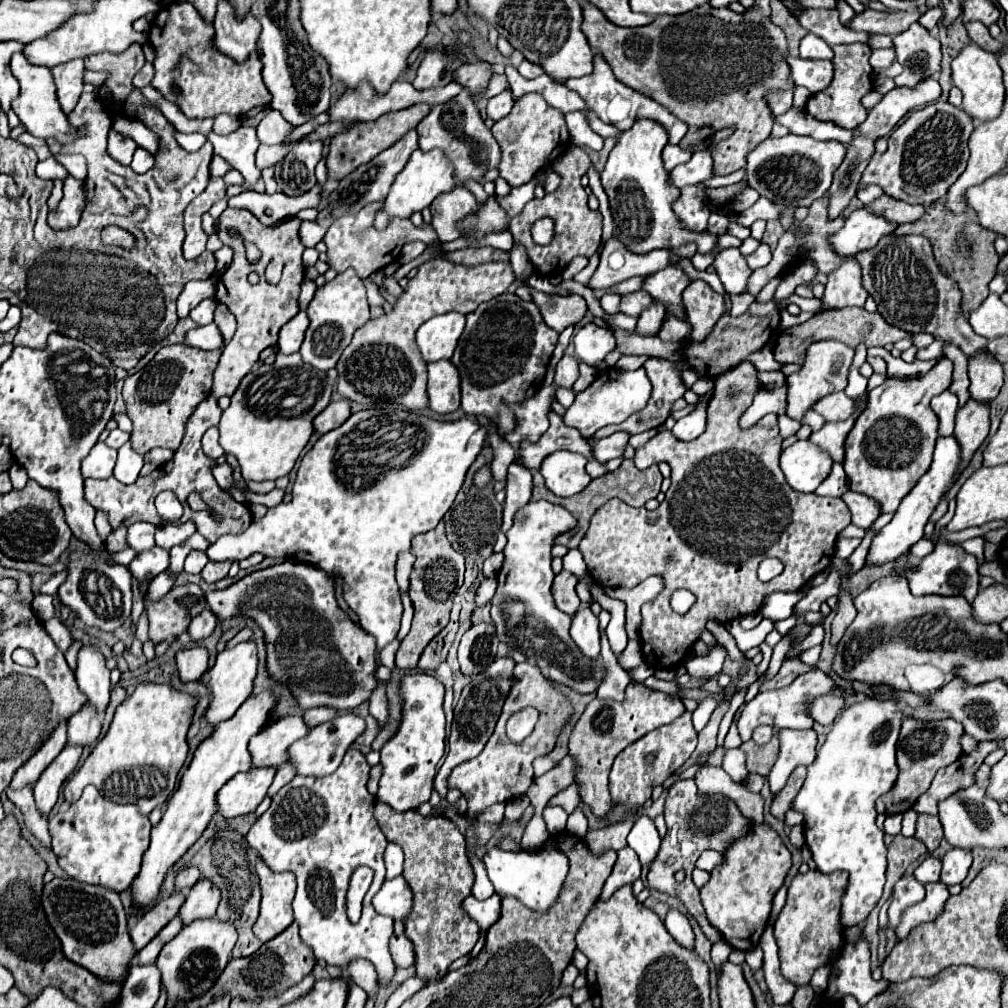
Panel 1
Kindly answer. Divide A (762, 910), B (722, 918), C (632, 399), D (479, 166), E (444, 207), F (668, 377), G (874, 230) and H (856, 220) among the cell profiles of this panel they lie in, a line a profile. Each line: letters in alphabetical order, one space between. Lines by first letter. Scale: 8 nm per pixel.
A B
C
D
E
F
G H

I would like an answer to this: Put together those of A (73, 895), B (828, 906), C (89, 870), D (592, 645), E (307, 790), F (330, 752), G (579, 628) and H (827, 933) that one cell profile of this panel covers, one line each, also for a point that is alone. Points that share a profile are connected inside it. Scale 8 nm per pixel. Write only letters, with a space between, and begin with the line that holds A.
A
B H
C
D G
E
F

